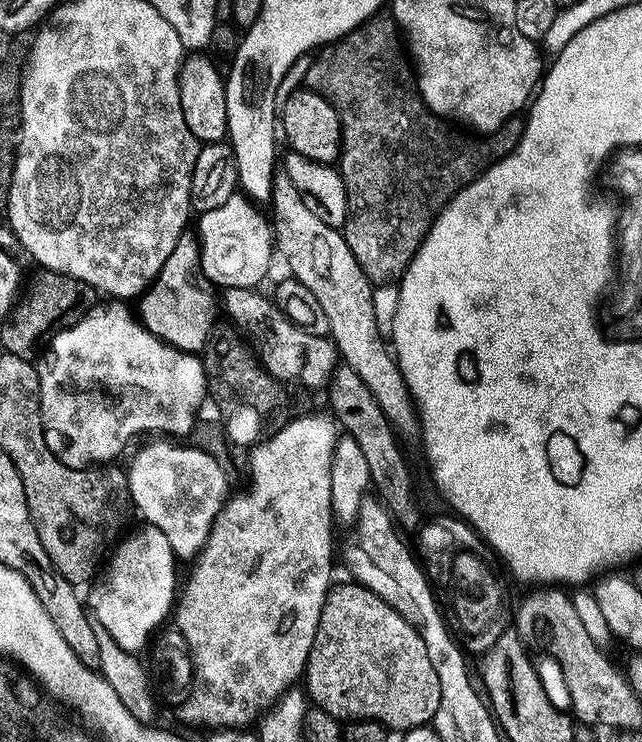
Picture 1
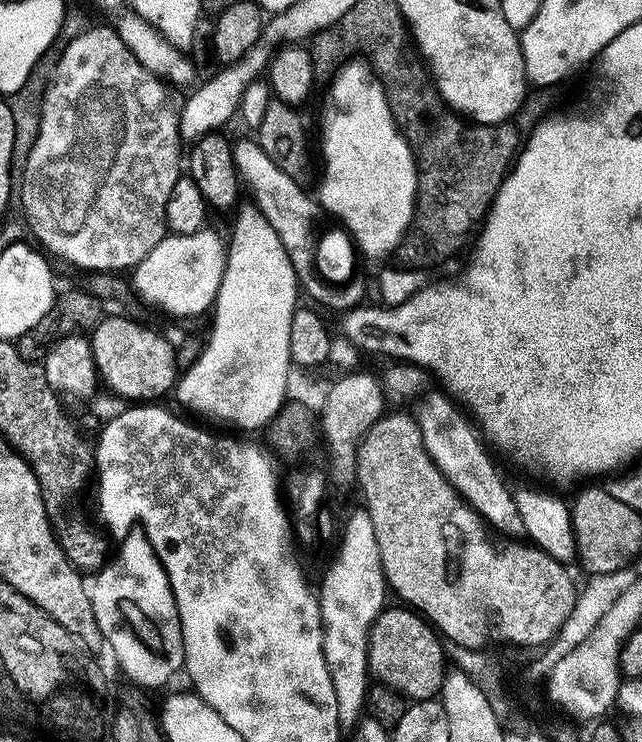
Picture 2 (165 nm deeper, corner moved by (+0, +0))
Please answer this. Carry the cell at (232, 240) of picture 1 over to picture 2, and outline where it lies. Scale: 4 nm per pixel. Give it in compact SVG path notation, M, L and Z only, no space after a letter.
M169 235L164 238L164 240L155 247L154 250L151 251L151 254L146 257L146 259L142 260L141 263L136 266L135 270L133 271L134 275L134 286L132 282L132 288L134 288L137 294L148 304L152 306L156 306L158 309L176 317L176 318L194 318L196 316L200 316L208 311L208 313L215 307L215 302L217 298L217 294L220 292L221 282L223 277L221 275L216 274L216 276L208 276L208 272L203 266L200 264L200 257L204 258L207 256L208 253L212 252L216 248L216 244L212 237L195 235L195 236L173 236Z

